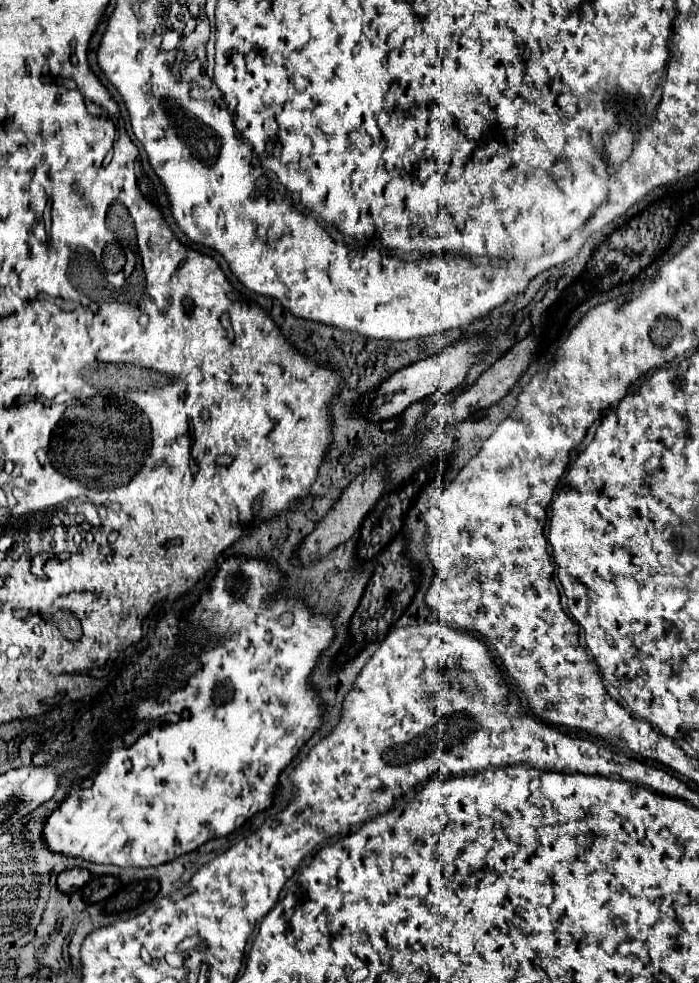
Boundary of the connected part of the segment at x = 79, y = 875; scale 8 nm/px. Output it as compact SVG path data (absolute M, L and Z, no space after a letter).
M71 868L71 870L63 870L57 878L57 886L61 892L75 892L79 888L83 888L87 884L87 880L91 878L89 870L83 868Z

